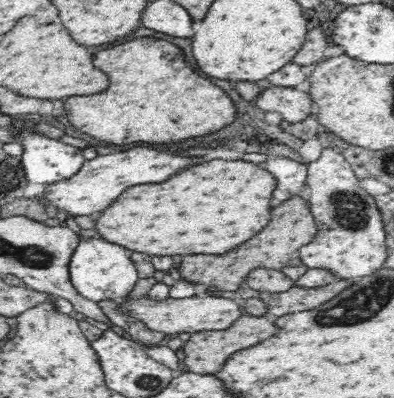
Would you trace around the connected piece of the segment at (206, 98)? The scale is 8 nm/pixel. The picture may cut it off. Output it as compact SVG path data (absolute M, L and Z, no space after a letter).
M138 38L126 41L120 46L102 50L94 54L94 64L98 70L106 72L110 86L106 92L94 96L73 96L64 100L65 114L70 123L82 133L90 134L96 140L108 144L118 144L118 148L134 142L148 144L168 144L182 142L188 138L208 136L234 122L237 111L233 101L222 88L216 88L210 80L198 76L190 62L186 62L182 50L166 40L158 38Z

